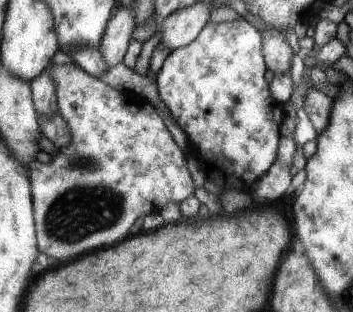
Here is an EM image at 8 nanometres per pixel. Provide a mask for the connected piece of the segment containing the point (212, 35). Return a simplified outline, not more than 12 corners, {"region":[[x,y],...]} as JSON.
{"region":[[243,17],[169,52],[159,99],[206,181],[249,188],[281,102]]}

